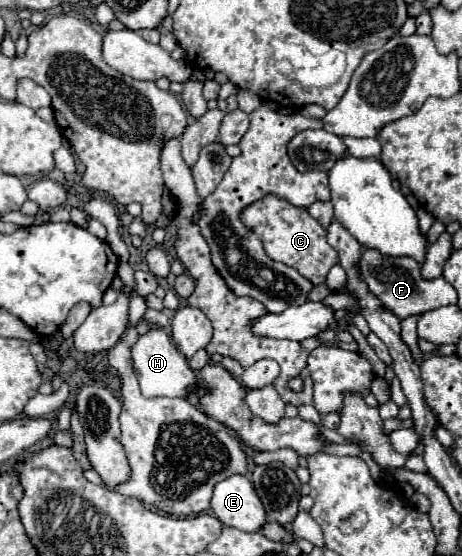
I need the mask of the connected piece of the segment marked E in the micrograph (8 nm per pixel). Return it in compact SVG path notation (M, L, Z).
M241 474L215 484L211 510L225 526L245 532L255 532L265 524L265 508L249 478Z

